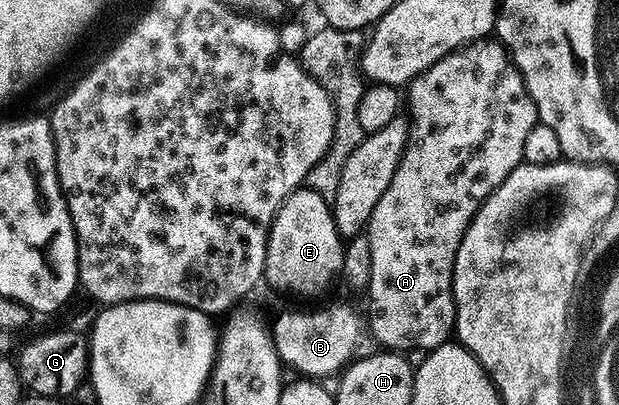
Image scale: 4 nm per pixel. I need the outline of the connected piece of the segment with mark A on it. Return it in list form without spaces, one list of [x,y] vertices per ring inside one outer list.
[[[481,39],[478,41],[472,42],[470,45],[465,45],[463,49],[449,54],[447,57],[444,57],[443,60],[432,65],[423,75],[416,78],[415,81],[411,82],[410,88],[407,90],[408,97],[412,100],[412,107],[414,109],[414,117],[416,119],[416,125],[414,121],[414,136],[411,138],[410,144],[407,149],[404,150],[404,158],[400,160],[400,166],[398,171],[394,173],[394,179],[390,181],[390,187],[386,187],[386,195],[382,195],[382,199],[378,199],[378,203],[374,207],[372,212],[372,219],[370,224],[366,229],[366,236],[368,243],[370,245],[370,251],[372,255],[372,277],[368,281],[366,286],[366,292],[372,296],[372,305],[376,308],[376,314],[372,317],[372,329],[370,325],[370,333],[373,333],[378,340],[381,341],[383,348],[388,351],[409,351],[408,349],[424,349],[423,351],[431,351],[437,349],[439,345],[445,344],[453,336],[455,327],[456,327],[456,300],[452,294],[452,272],[454,271],[454,259],[458,255],[458,247],[462,243],[464,238],[465,231],[470,227],[470,223],[474,219],[474,215],[480,206],[483,205],[484,200],[494,192],[494,190],[501,185],[501,183],[511,175],[512,172],[517,169],[520,164],[524,161],[524,148],[526,147],[526,135],[530,135],[530,131],[533,129],[536,124],[538,124],[538,118],[536,116],[536,104],[533,103],[532,97],[528,94],[528,88],[524,85],[524,78],[521,77],[520,73],[517,72],[514,65],[510,64],[509,54],[505,51],[504,47],[500,45],[497,40],[494,39]]]

